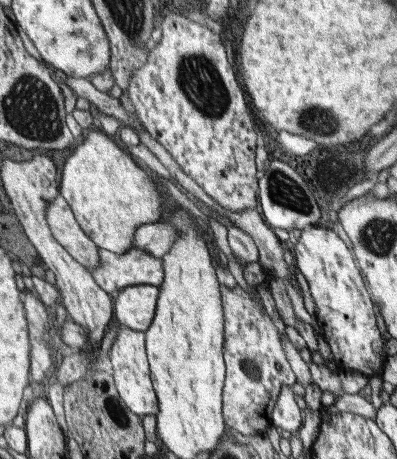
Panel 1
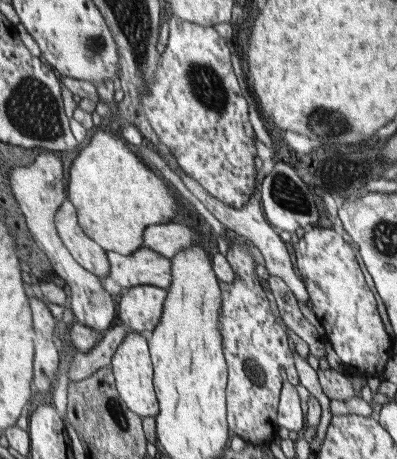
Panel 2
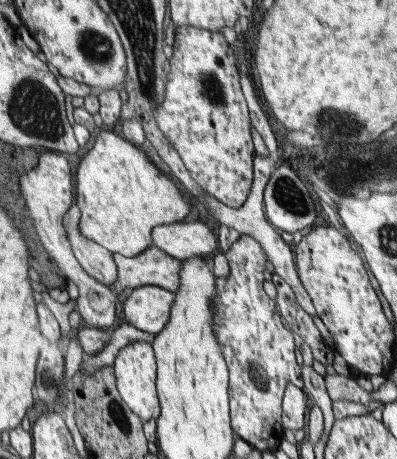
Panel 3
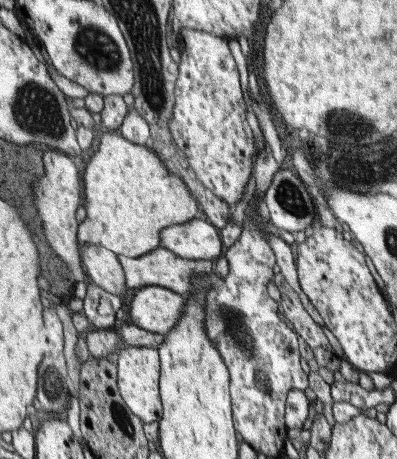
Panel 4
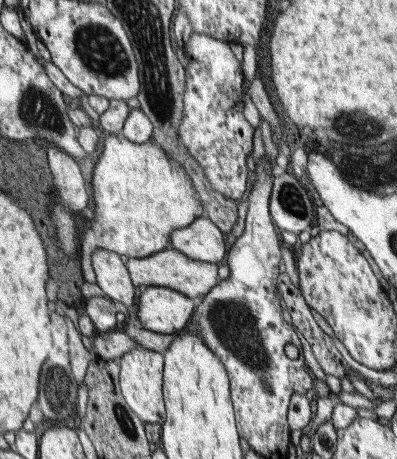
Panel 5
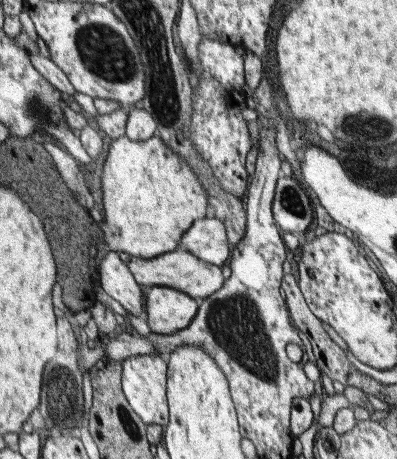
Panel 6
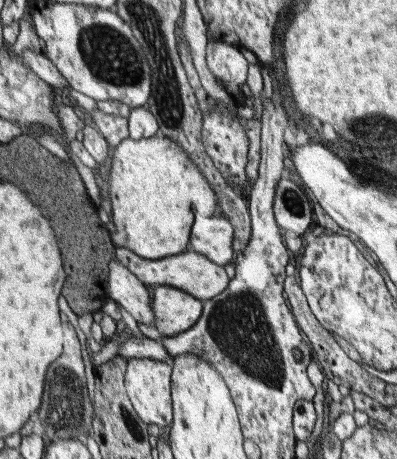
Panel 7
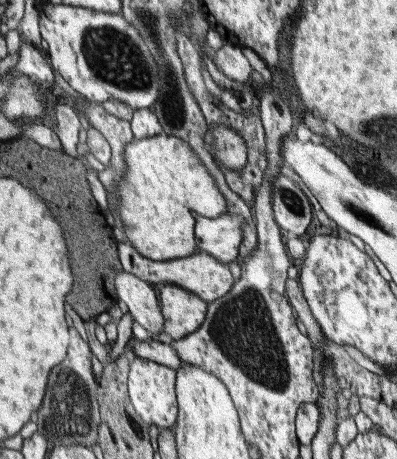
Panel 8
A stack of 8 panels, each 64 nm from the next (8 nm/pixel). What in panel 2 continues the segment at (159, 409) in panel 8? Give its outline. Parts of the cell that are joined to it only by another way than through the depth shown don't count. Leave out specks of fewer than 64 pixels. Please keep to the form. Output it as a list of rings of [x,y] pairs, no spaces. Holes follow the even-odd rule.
[[[129,330],[125,334],[125,340],[119,344],[117,352],[113,354],[111,362],[111,372],[113,372],[113,380],[115,380],[115,388],[119,398],[125,402],[125,406],[137,414],[139,418],[145,416],[157,416],[159,414],[159,400],[157,400],[157,392],[153,386],[153,360],[151,360],[151,352],[149,352],[149,344],[147,344],[147,334],[139,334]]]

